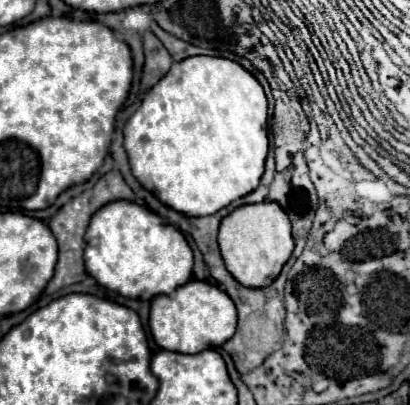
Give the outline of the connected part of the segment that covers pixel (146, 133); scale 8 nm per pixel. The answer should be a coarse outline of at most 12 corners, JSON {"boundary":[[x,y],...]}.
{"boundary":[[174,63],[124,125],[132,175],[188,217],[252,193],[262,85]]}

